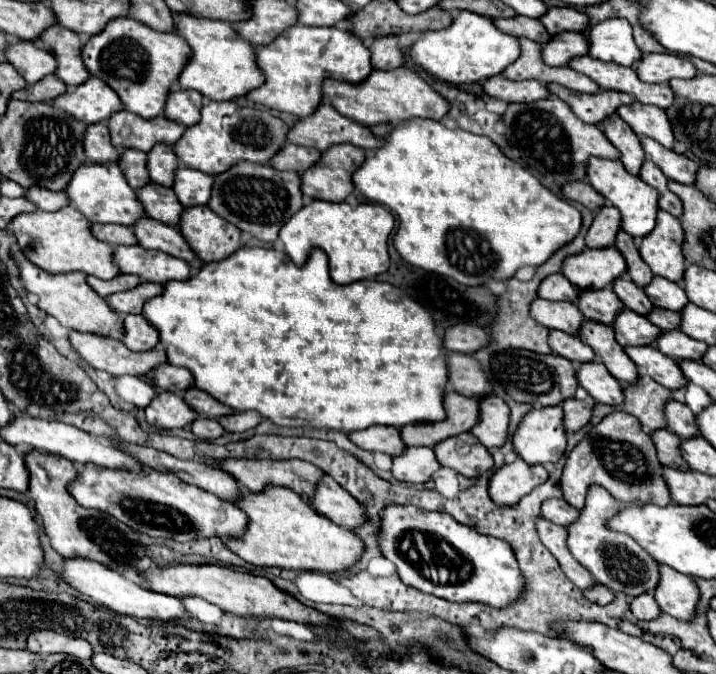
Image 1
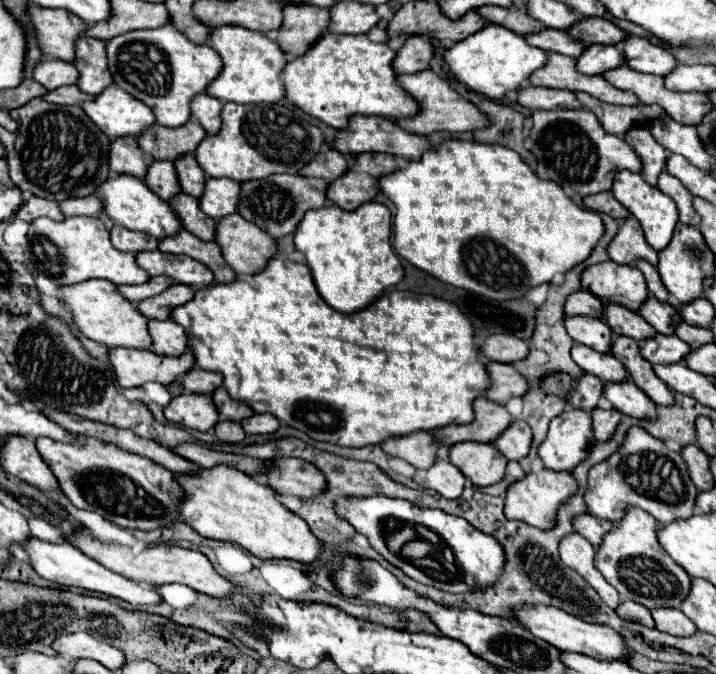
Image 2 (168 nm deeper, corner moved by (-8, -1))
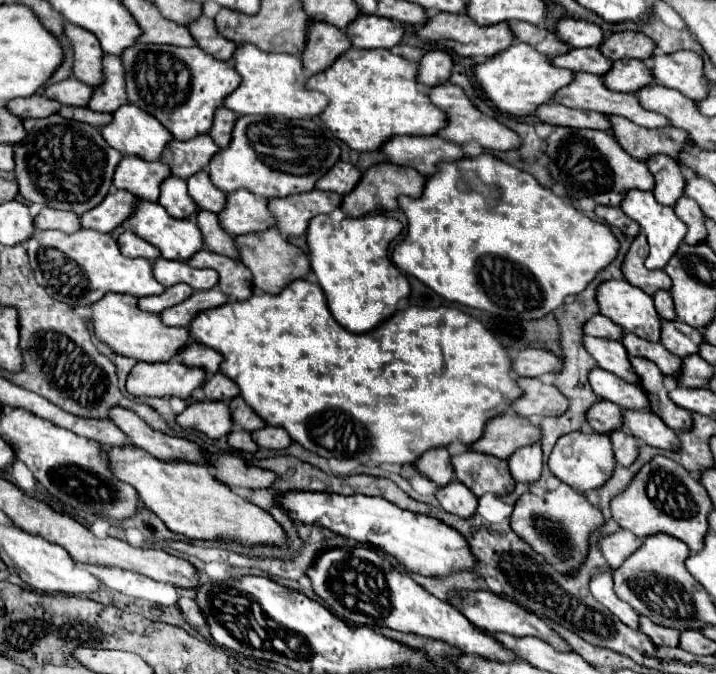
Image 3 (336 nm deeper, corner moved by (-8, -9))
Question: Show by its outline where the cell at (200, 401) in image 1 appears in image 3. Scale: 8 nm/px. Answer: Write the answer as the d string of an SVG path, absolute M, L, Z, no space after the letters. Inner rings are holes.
M237 396L235 400L231 400L229 408L231 408L233 422L239 428L247 430L247 432L253 432L253 430L259 430L259 428L265 428L267 426L265 422L261 422L261 418L257 416L257 412L245 404L245 400L241 396Z

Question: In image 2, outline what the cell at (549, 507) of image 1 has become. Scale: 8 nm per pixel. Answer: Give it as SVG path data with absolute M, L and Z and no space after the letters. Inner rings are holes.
M581 514L581 516L575 516L575 518L573 518L573 528L575 528L581 536L585 536L593 546L597 546L597 544L601 544L603 534L613 528L613 522L595 518L595 516L591 516L591 514Z

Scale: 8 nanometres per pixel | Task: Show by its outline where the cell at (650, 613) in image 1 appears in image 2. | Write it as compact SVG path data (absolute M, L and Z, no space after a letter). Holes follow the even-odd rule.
M653 608L649 610L653 620L655 620L655 628L673 636L691 636L697 628L695 624L677 608Z

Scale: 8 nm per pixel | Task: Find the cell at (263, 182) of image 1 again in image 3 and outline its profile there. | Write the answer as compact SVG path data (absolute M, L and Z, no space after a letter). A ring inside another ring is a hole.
M311 190L297 196L269 200L269 210L277 218L277 228L285 236L303 236L309 220L317 214L331 214L341 206L343 196Z

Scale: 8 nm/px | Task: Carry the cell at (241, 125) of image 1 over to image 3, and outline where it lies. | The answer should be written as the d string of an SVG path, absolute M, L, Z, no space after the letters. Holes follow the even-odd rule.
M239 116L233 128L229 148L217 152L209 162L211 182L225 194L245 188L263 198L285 198L291 194L311 192L315 182L333 168L339 160L341 148L335 136L317 118L287 120L287 118L261 118Z

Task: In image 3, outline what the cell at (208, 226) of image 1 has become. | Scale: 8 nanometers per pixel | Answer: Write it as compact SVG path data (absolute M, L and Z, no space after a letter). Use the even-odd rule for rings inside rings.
M271 228L267 232L259 232L259 234L237 236L235 242L237 242L239 254L241 254L241 262L253 272L253 286L259 288L261 292L277 296L277 292L281 292L281 288L289 286L289 282L303 280L311 272L309 256L301 248L283 240L277 228Z

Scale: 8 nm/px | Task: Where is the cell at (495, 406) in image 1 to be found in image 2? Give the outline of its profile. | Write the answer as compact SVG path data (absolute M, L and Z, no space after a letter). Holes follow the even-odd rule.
M515 418L513 424L503 432L503 436L497 436L493 446L507 458L507 460L521 460L527 456L531 446L531 428L525 424L525 420Z

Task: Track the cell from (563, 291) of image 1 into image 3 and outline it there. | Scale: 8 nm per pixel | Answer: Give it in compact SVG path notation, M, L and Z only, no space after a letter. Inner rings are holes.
M603 314L593 316L585 324L585 332L591 336L597 336L597 338L607 338L607 340L621 340L621 336L623 336L623 330L609 318L605 318Z

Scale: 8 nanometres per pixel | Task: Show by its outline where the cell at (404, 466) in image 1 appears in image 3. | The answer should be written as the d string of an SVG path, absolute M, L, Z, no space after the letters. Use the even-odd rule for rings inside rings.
M453 480L445 488L437 492L437 500L443 506L445 512L461 516L461 518L471 518L477 514L477 498L475 494L465 488L461 482Z

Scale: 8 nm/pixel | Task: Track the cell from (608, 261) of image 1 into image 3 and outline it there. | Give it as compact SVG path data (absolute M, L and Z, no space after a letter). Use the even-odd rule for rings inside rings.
M609 280L599 286L597 302L601 314L611 318L623 330L649 342L661 340L661 318L655 312L653 298L627 280Z

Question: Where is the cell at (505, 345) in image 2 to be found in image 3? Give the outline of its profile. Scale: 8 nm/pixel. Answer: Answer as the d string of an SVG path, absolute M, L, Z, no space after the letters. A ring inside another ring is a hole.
M523 350L519 352L519 358L513 360L513 370L527 378L557 374L561 372L561 358L547 350Z

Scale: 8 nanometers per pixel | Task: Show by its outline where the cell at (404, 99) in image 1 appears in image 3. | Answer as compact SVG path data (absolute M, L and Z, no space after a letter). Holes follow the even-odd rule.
M441 84L441 86L435 86L429 90L429 98L435 106L439 106L445 114L447 114L447 126L439 132L439 136L447 138L447 140L453 140L455 144L465 144L465 142L479 142L481 148L485 150L509 150L509 148L521 148L521 138L509 130L507 126L503 126L501 122L497 122L495 118L483 114L481 110L477 110L473 106L473 102L465 96L463 88L455 86L455 84Z

